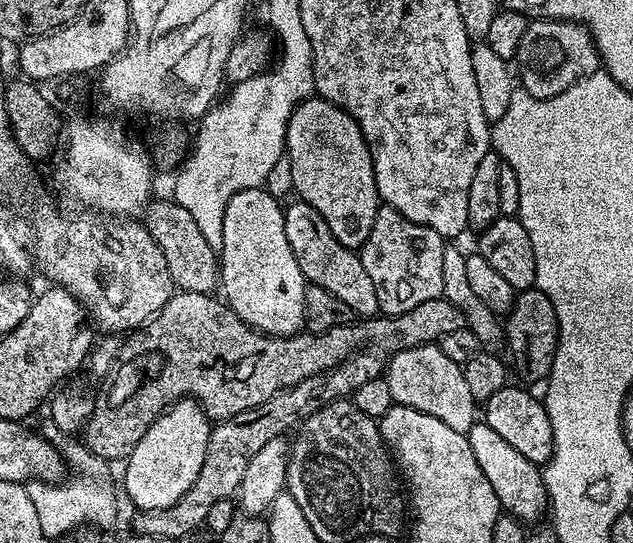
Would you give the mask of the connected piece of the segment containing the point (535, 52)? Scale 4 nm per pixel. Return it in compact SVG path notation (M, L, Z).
M532 20L529 21L526 28L526 36L522 38L522 44L520 45L520 51L516 53L515 61L520 62L520 74L518 70L518 82L523 90L530 96L535 98L553 98L558 96L562 92L566 92L566 88L570 88L575 82L580 82L586 76L597 73L601 69L602 63L600 60L600 53L596 51L596 41L592 39L592 34L588 31L588 27L579 22L557 22L555 20Z

